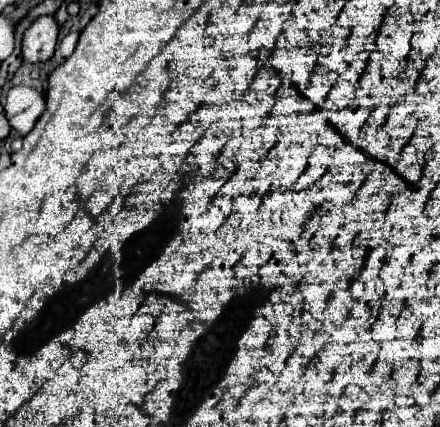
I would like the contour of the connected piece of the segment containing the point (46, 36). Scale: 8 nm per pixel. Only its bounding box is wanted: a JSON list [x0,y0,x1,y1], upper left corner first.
[21,16,59,62]

